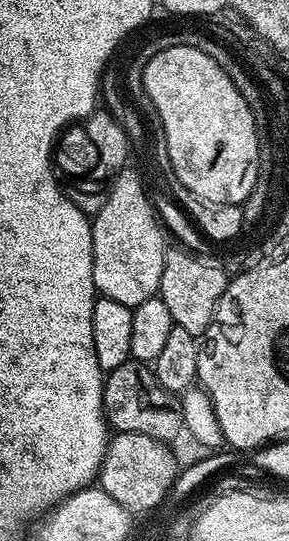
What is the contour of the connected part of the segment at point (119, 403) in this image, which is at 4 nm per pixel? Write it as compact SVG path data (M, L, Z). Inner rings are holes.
M135 360L114 368L105 377L104 412L117 431L145 434L165 444L170 444L178 430L184 428L181 399L159 383L151 365Z

